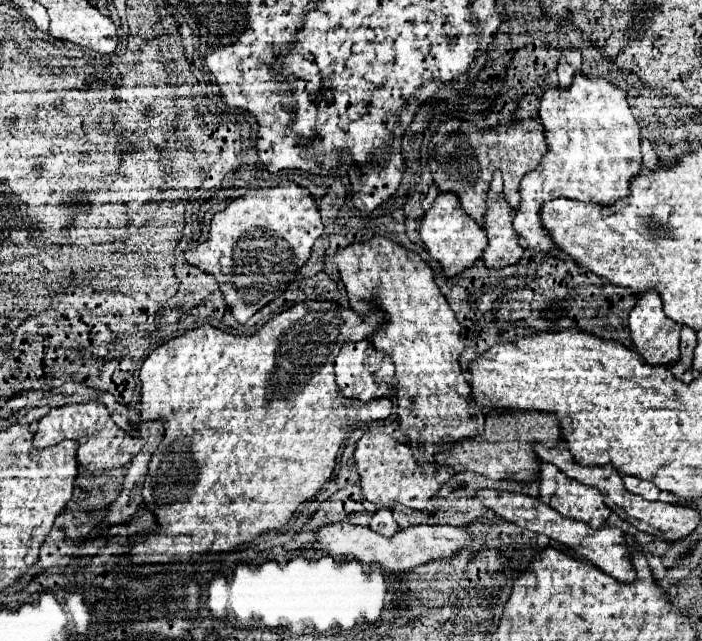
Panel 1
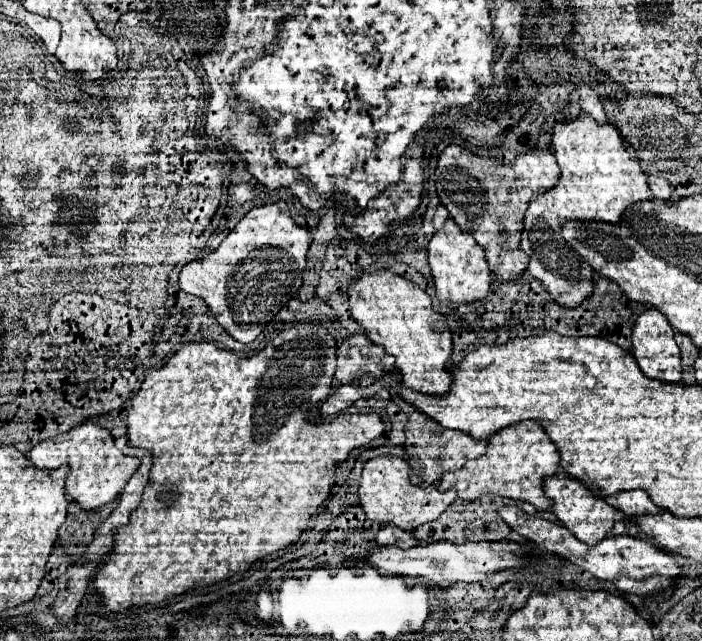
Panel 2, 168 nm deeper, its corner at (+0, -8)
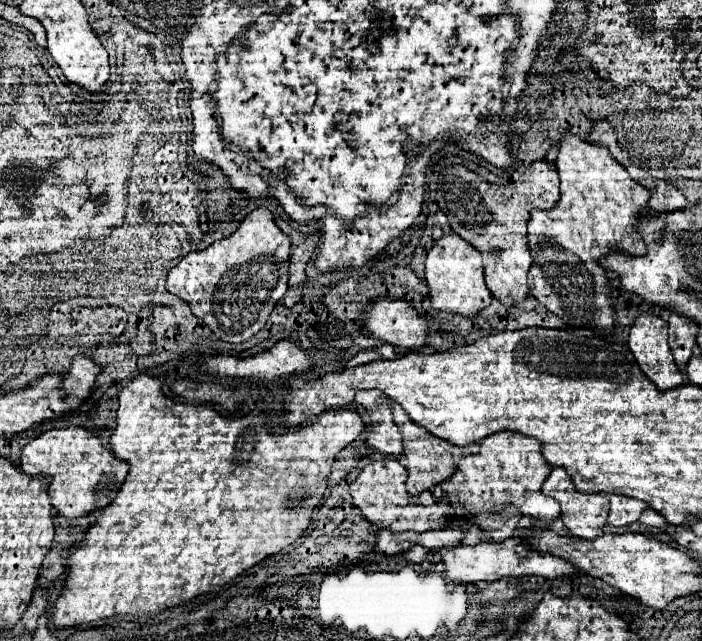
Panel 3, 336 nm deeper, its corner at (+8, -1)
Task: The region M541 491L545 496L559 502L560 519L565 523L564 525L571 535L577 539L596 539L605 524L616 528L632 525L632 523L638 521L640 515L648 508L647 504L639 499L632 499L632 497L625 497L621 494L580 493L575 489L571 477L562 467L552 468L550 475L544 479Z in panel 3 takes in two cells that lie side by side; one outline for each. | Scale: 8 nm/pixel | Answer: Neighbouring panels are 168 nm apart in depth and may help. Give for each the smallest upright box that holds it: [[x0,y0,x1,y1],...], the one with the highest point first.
[[541,467,610,540],[608,494,648,528]]

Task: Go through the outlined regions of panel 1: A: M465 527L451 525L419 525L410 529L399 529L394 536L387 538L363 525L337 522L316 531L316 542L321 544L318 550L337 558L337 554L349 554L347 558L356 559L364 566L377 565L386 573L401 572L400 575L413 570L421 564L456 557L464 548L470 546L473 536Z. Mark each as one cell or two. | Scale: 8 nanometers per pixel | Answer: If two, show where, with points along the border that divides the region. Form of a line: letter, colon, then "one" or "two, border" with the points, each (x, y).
A: one

